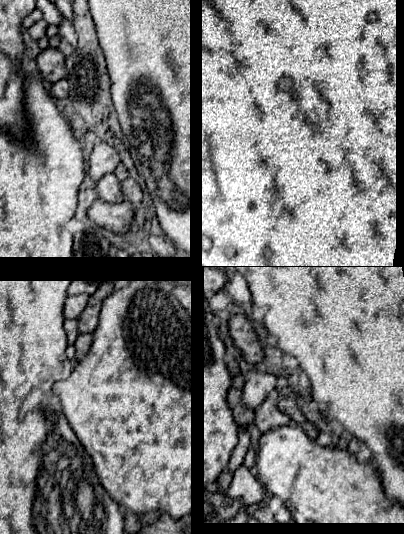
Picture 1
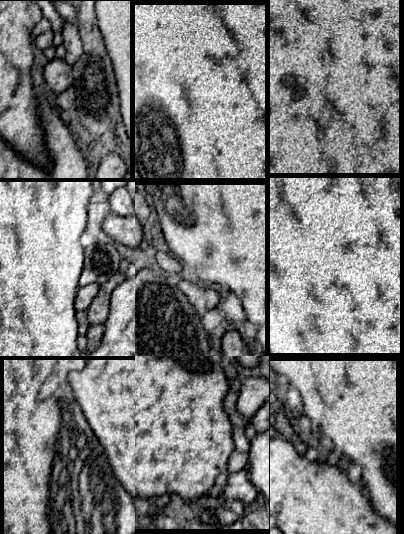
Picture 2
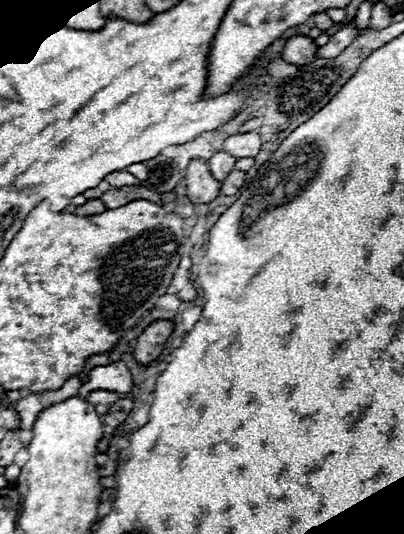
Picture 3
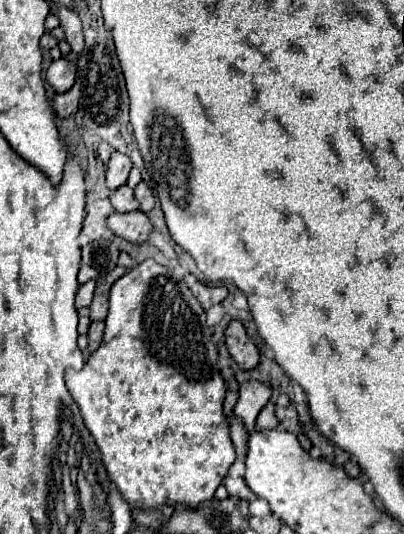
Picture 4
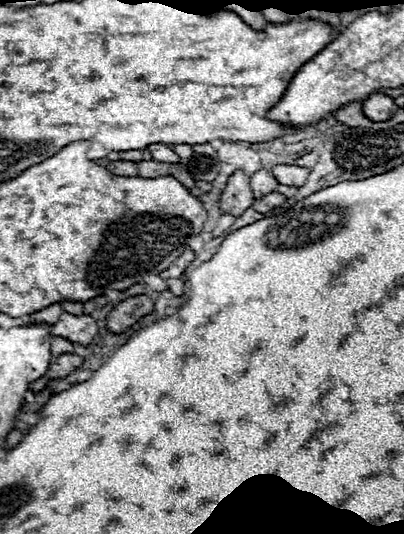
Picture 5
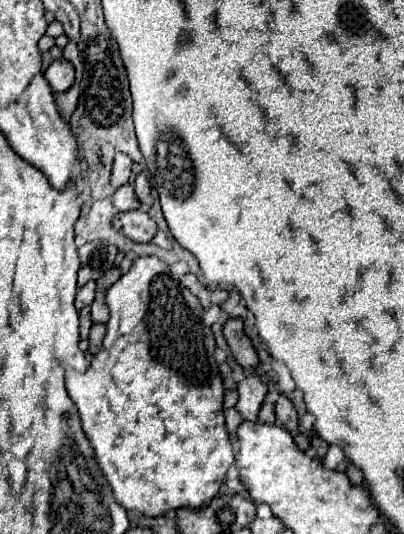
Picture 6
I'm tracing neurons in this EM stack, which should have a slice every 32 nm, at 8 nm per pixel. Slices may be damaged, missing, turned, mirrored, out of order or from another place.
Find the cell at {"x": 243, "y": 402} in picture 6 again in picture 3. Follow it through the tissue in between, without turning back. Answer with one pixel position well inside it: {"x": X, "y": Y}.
{"x": 116, "y": 376}

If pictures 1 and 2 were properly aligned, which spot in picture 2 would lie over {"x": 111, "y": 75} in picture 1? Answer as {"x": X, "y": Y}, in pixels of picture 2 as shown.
{"x": 118, "y": 85}

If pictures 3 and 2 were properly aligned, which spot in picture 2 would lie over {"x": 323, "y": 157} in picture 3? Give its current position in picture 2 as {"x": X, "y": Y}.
{"x": 162, "y": 112}

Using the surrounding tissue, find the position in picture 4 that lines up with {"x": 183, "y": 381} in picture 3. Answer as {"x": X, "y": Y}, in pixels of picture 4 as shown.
{"x": 291, "y": 340}

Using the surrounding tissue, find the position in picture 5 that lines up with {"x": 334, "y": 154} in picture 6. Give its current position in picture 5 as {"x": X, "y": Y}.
{"x": 327, "y": 387}

